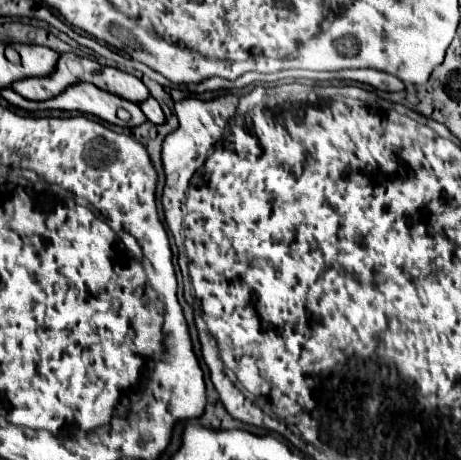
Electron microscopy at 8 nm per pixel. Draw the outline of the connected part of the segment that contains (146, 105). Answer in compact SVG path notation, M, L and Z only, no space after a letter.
M153 97L145 99L143 103L139 103L139 107L141 107L141 111L145 113L145 117L147 117L151 123L155 123L155 125L165 123L165 115L163 115L163 111L161 111L159 103L157 103Z

